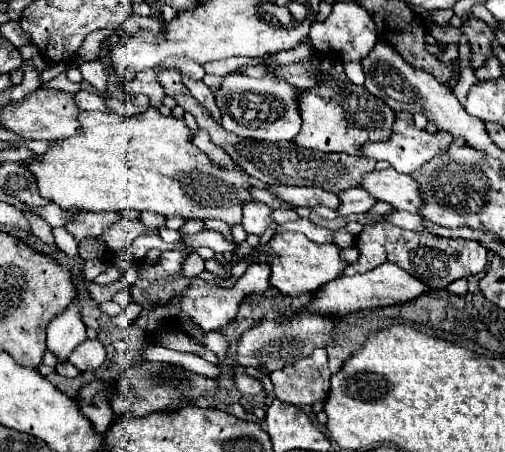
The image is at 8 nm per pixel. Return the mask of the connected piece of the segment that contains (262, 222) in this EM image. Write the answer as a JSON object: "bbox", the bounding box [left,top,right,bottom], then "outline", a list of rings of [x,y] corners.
{"bbox":[242,201,272,235],"outline":[[[248,201],[246,205],[242,205],[242,227],[246,233],[254,233],[254,235],[262,235],[264,229],[272,223],[270,221],[270,211],[268,205],[258,203],[258,201]]]}

